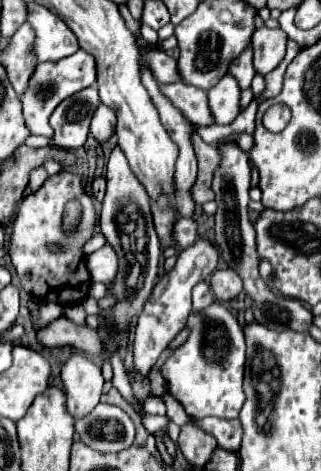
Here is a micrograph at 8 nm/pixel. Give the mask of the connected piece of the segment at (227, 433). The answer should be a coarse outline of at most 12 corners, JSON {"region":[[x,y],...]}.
{"region":[[204,417],[198,425],[218,447],[238,451],[240,419]]}

